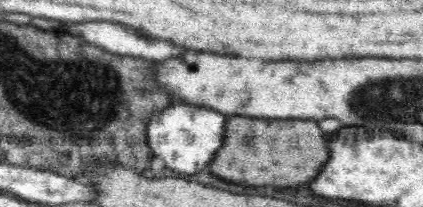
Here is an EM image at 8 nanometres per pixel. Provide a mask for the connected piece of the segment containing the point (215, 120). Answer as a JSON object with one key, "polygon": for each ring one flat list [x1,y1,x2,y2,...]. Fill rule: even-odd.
{"polygon":[[172,102,163,112,155,112,150,116,146,133,150,150,165,161,167,168,185,174,201,174,201,170,207,168,223,144,223,128,223,114,195,104,189,106,185,102]]}

